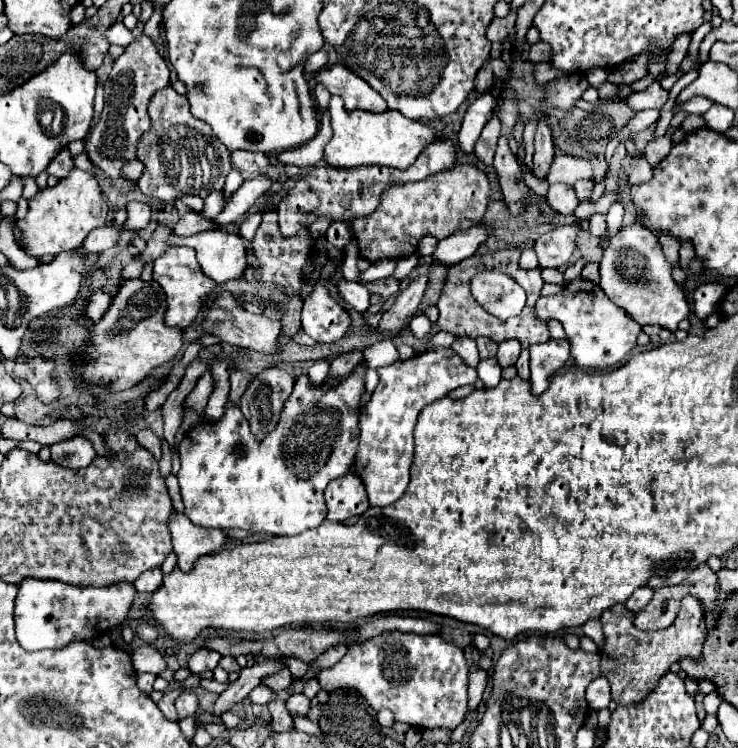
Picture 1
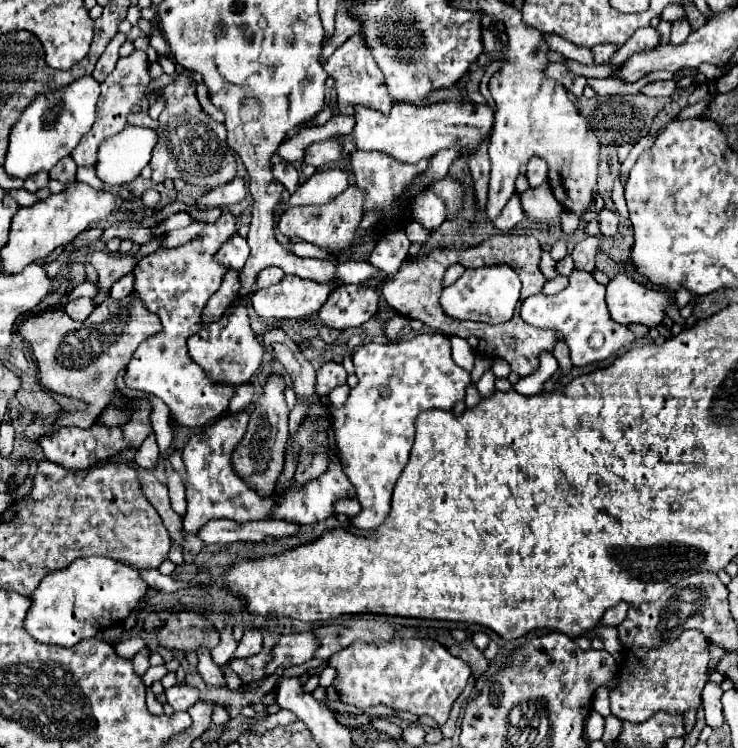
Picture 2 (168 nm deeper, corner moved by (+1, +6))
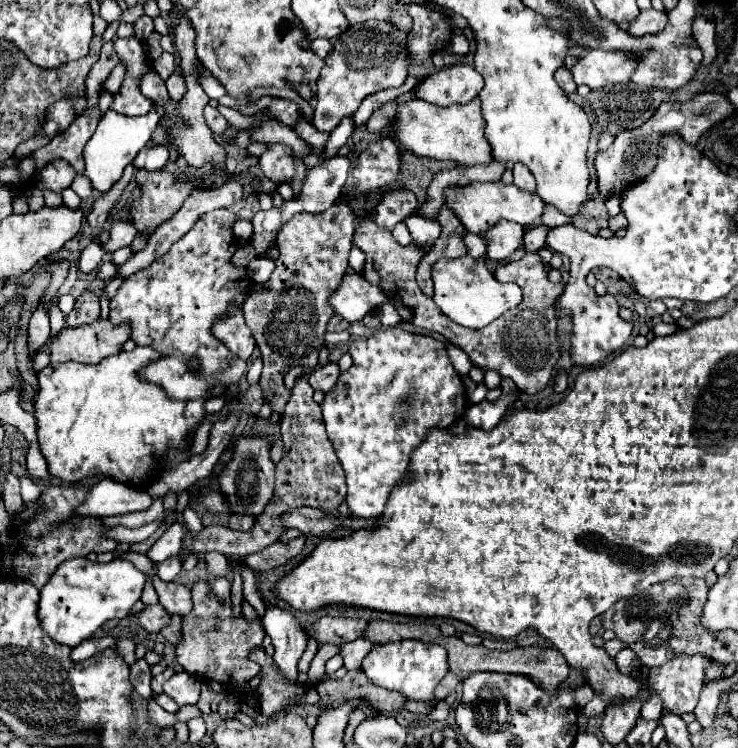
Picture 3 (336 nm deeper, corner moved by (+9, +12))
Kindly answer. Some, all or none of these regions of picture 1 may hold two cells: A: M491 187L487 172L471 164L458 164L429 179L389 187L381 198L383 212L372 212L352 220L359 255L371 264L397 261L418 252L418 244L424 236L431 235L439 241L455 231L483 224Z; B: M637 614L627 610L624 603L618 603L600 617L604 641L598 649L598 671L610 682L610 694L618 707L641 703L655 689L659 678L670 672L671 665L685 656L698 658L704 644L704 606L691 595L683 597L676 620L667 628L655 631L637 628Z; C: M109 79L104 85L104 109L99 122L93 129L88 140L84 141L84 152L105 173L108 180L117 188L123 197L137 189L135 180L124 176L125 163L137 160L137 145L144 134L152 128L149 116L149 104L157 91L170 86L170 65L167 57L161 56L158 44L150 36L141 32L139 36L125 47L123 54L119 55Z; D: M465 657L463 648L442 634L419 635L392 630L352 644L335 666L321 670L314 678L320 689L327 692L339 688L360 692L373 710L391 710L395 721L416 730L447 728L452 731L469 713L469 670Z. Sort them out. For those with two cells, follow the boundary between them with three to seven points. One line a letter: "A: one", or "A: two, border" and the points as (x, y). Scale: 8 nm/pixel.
A: one
B: one
C: one
D: one

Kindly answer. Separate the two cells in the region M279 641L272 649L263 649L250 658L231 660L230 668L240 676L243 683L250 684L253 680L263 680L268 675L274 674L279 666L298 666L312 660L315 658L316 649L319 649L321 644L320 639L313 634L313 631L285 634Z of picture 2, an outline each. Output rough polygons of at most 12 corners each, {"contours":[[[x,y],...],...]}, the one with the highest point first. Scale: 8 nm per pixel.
{"contours":[[[313,631],[282,635],[267,664],[298,666],[315,658],[321,644]],[[263,649],[250,658],[233,659],[229,666],[243,683],[263,680],[272,650]]]}

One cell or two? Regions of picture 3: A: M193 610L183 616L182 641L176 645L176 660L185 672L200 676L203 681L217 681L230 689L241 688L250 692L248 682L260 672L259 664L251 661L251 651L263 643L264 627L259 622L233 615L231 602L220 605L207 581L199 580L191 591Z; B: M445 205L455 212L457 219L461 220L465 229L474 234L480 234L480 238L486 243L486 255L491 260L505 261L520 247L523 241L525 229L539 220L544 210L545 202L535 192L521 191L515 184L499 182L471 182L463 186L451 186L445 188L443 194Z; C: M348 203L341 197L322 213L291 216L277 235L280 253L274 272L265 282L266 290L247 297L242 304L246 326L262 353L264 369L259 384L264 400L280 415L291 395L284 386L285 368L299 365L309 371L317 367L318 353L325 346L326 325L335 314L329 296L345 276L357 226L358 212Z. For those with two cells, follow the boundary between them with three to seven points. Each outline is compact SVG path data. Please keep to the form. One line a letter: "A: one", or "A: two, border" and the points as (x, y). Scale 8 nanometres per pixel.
A: one
B: two, border (525, 228), (517, 222), (500, 219), (479, 233)
C: one

